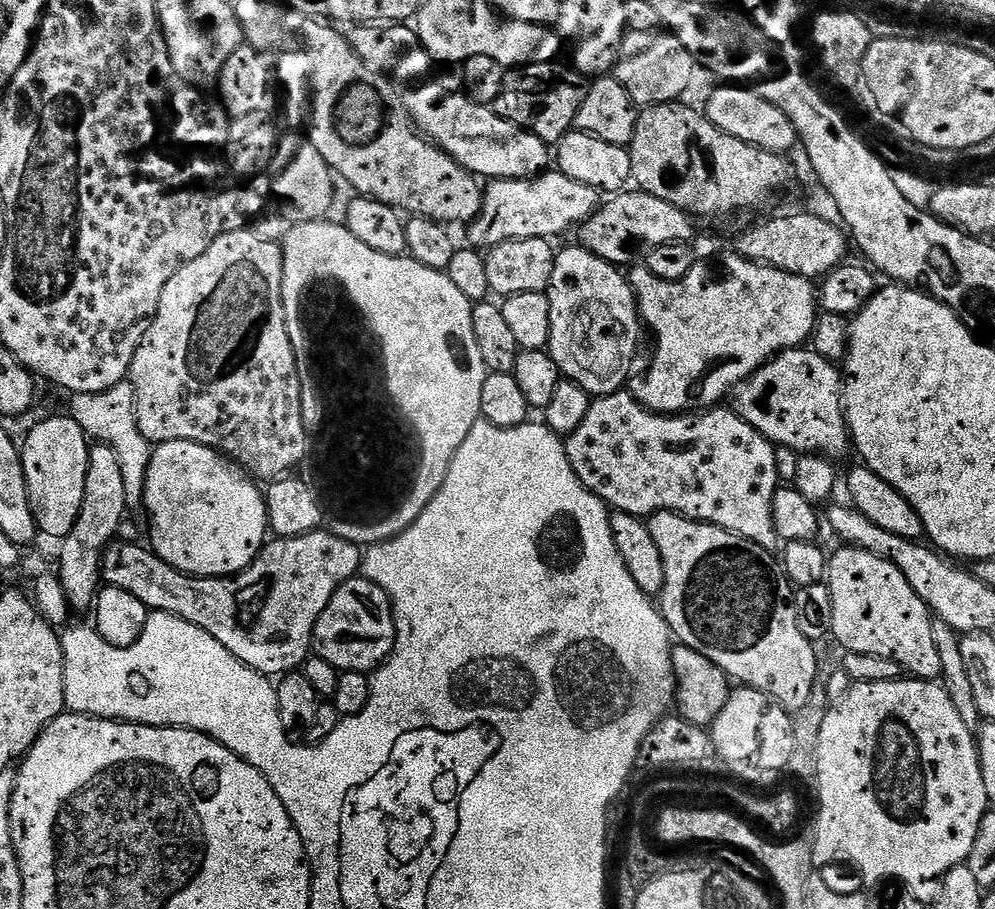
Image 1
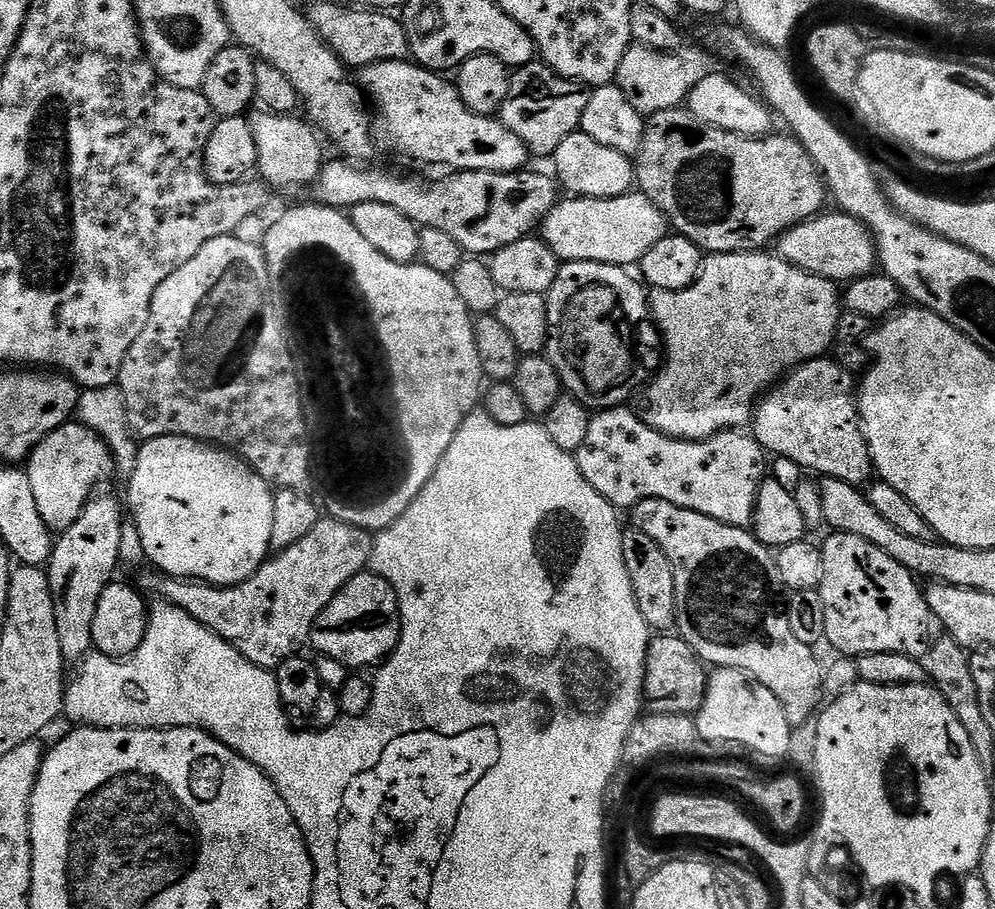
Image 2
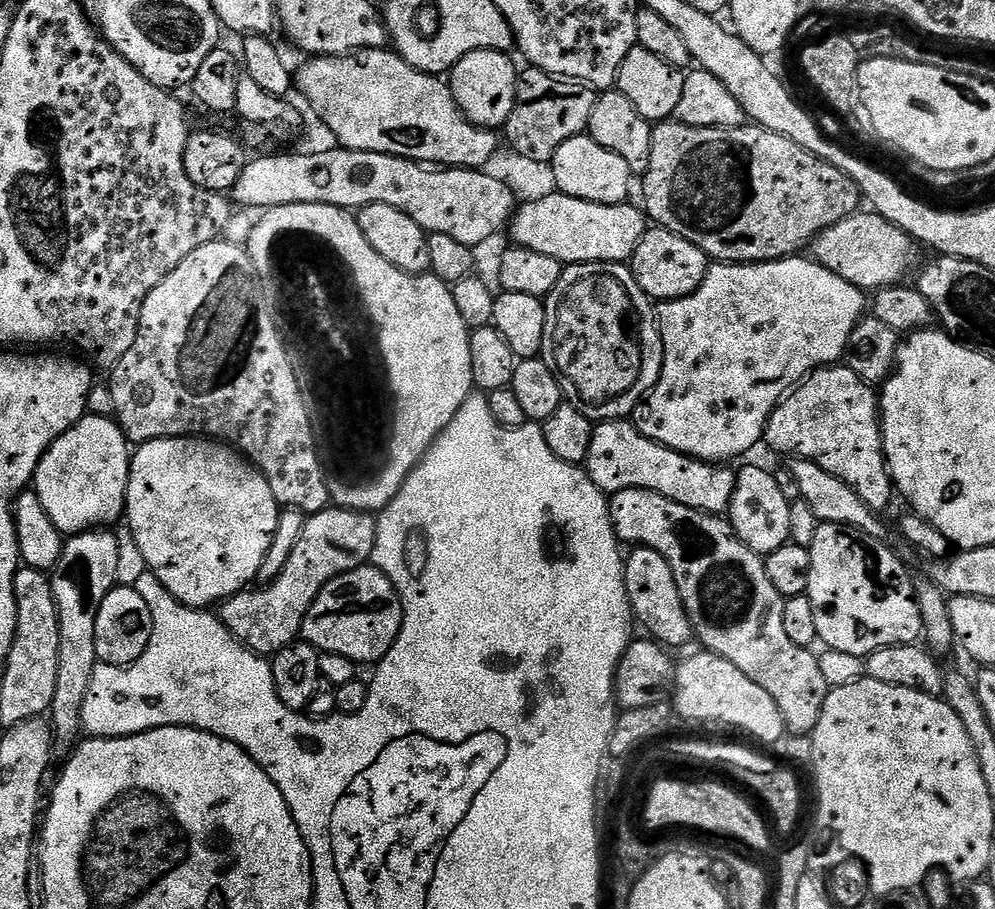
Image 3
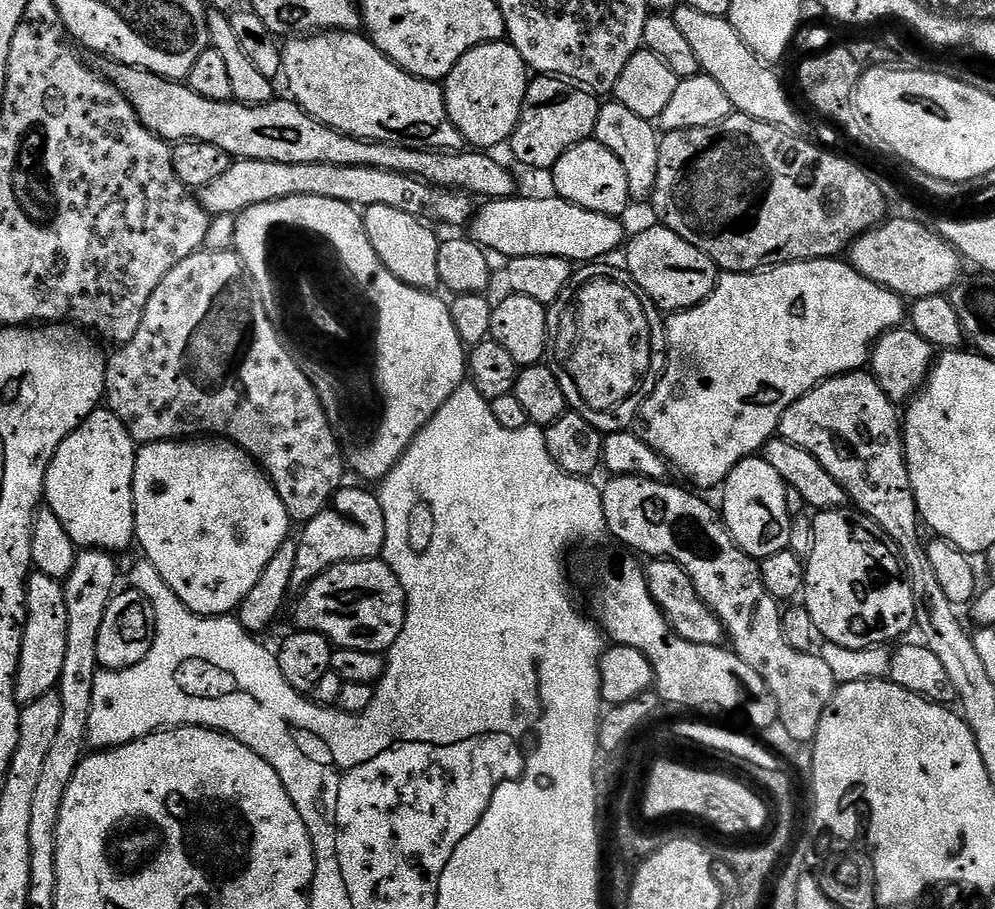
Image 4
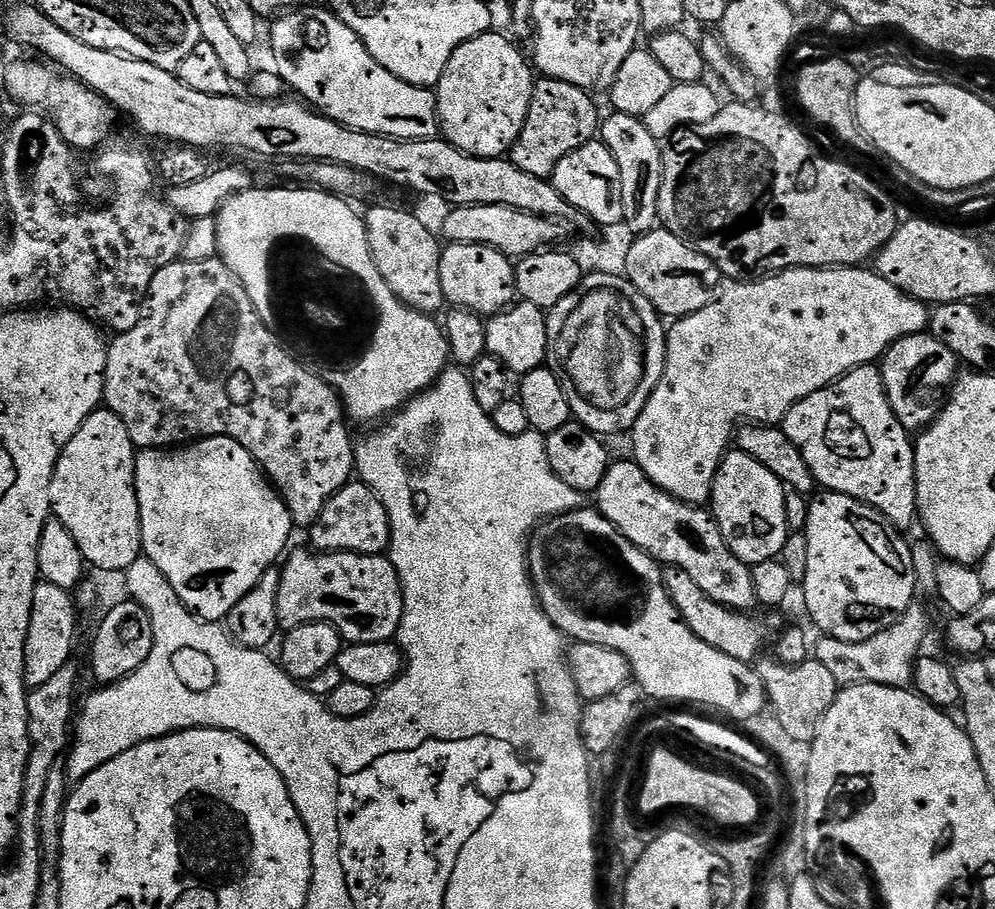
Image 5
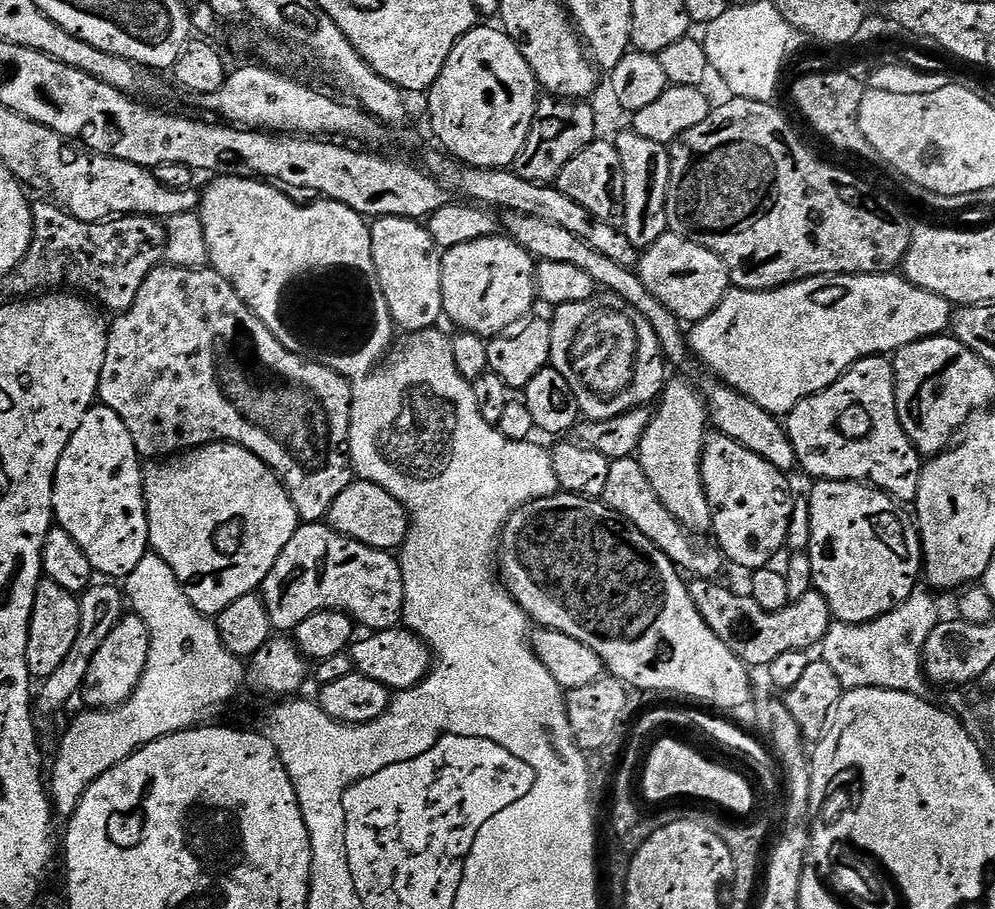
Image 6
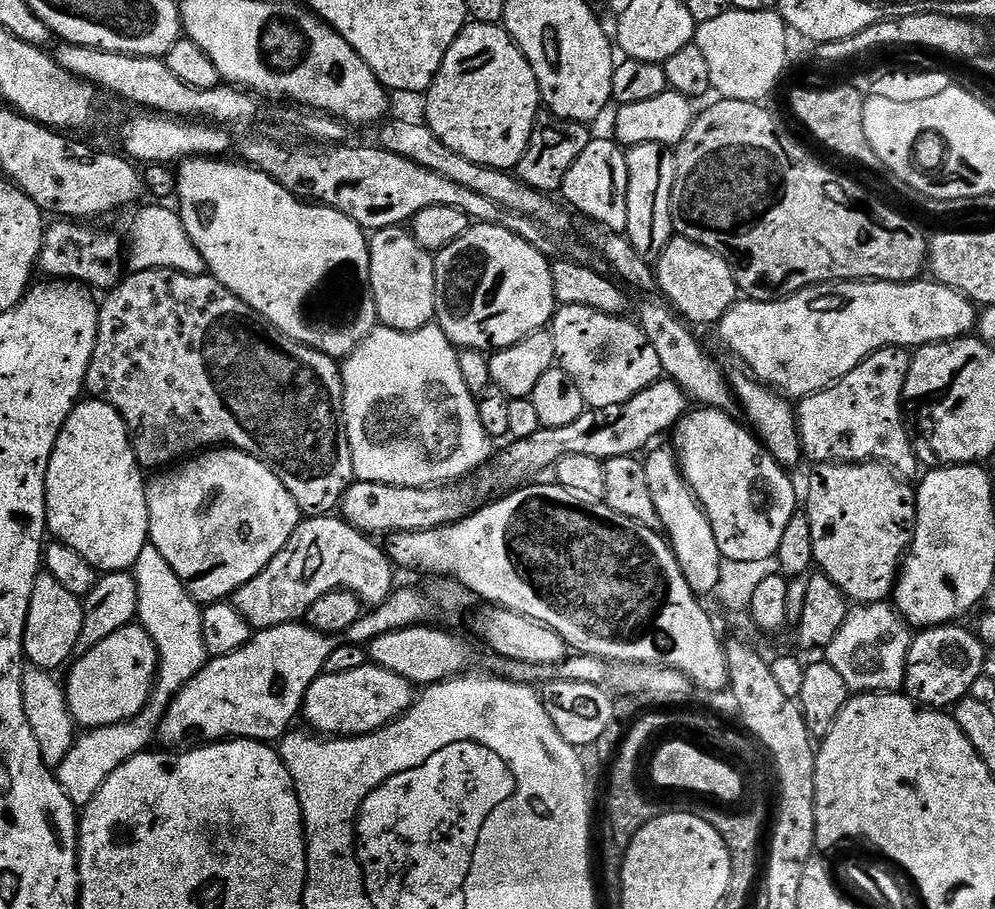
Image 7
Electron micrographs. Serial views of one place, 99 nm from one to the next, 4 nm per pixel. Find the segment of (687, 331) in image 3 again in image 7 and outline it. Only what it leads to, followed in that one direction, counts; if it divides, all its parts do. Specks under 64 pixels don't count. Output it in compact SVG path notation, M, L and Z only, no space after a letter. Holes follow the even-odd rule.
M921 278L912 280L909 284L895 284L885 280L845 280L834 284L815 284L812 288L803 288L801 292L795 292L792 296L786 297L785 300L750 300L741 299L734 307L721 318L718 325L720 331L720 340L741 360L743 367L761 384L766 384L770 388L775 388L777 392L789 398L803 398L813 396L815 392L821 392L832 387L846 374L853 372L859 364L870 354L874 354L883 348L906 348L915 350L922 348L926 344L941 344L943 340L959 340L967 337L968 332L977 327L978 308L972 301L968 300L958 290L954 290L945 284L937 284L935 279ZM671 447L655 448L647 453L644 469L646 482L650 482L650 498L654 498L654 510L658 510L660 528L668 543L672 545L672 552L676 555L676 561L690 590L695 592L697 597L711 597L718 586L722 561L718 542L714 539L714 530L700 503L696 501L692 488L680 473L675 451Z

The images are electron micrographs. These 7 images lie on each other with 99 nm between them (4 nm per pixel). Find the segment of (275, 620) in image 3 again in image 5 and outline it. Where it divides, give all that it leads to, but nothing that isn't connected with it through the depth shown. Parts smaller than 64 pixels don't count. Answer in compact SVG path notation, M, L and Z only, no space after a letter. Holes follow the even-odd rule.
M349 482L346 487L338 490L328 499L322 514L318 514L318 518L312 523L310 535L312 535L311 547L317 552L357 552L367 556L378 556L387 553L392 531L386 514L386 506L382 506L374 490L370 490L363 482Z

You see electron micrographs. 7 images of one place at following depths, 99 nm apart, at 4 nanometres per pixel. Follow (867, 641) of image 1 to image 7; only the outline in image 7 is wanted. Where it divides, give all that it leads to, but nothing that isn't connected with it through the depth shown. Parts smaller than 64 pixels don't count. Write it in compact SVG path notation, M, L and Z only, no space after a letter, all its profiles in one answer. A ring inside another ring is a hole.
M857 462L854 464L816 464L814 470L816 473L812 476L812 481L808 484L808 507L806 507L806 513L809 518L811 537L813 539L813 558L815 560L815 567L819 569L823 575L826 575L830 578L830 582L834 582L834 586L838 586L838 590L842 590L842 594L848 597L849 601L853 605L861 604L872 604L878 603L880 601L887 601L889 597L893 595L895 586L896 586L896 577L900 575L900 569L904 563L905 556L909 555L910 549L912 547L912 534L916 530L916 488L913 487L907 479L901 478L897 473L893 472L887 464L882 464L879 462Z

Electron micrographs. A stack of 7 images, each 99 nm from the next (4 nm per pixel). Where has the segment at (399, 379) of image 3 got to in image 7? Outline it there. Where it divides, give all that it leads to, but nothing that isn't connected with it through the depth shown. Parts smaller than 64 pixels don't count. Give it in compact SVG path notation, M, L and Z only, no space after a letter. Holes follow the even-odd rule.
M194 156L191 160L185 160L179 165L176 172L176 196L178 201L180 200L178 211L186 226L186 232L190 234L190 242L194 242L194 246L198 246L198 254L202 254L211 276L218 282L222 282L222 286L226 286L226 290L230 290L235 296L242 298L242 302L246 302L246 306L250 306L261 318L274 325L279 332L286 334L294 342L304 344L327 356L347 358L378 326L374 290L370 286L369 237L366 235L365 229L359 228L350 218L346 218L346 214L342 214L338 210L325 208L315 202L305 202L299 195L287 192L265 172L260 172L243 162L231 164L230 161L231 159L228 158Z

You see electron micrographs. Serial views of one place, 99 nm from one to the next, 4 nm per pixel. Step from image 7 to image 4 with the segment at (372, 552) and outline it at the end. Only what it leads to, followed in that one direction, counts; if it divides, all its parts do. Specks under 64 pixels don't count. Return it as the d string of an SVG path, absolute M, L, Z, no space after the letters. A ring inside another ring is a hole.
M383 559L334 564L303 589L296 604L295 627L322 634L336 648L387 653L394 646L406 618L408 602L400 579Z

